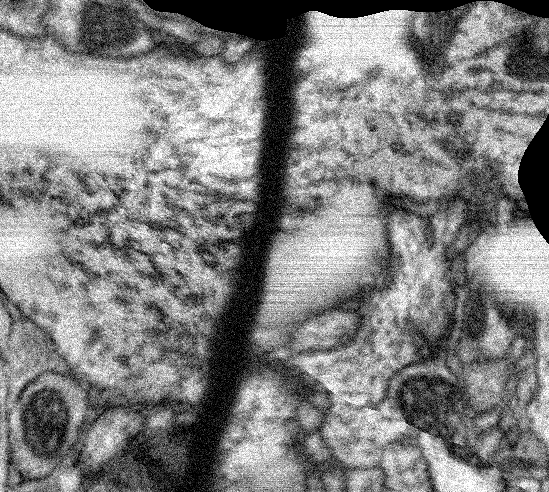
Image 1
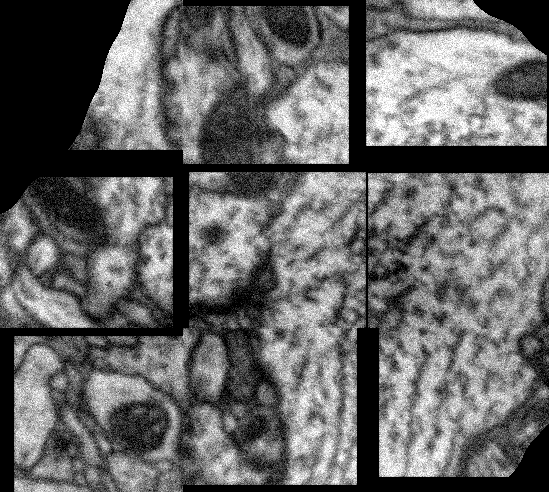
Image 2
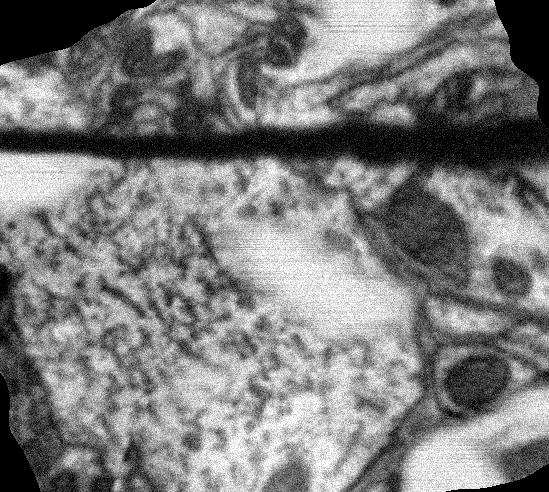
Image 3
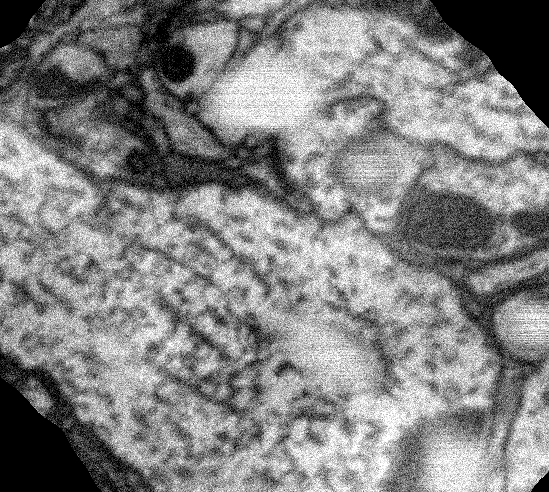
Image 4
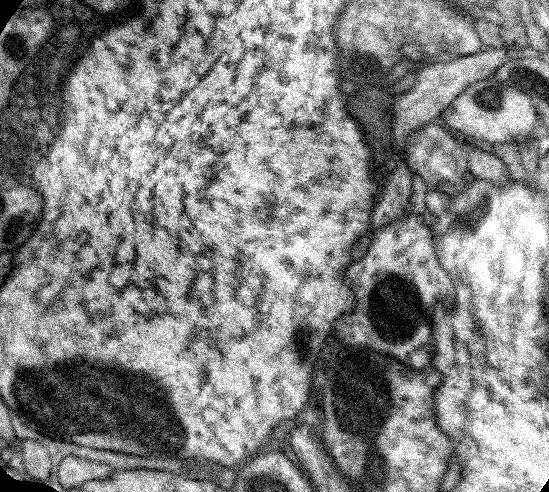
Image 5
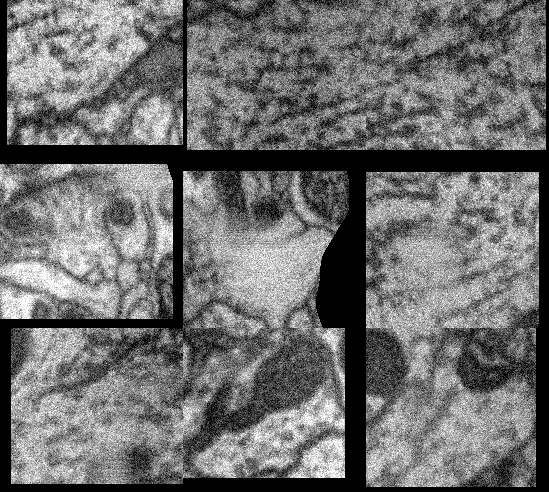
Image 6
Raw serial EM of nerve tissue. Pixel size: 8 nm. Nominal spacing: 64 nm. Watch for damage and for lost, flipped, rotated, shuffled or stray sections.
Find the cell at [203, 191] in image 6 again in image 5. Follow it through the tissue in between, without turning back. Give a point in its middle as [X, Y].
[490, 109]

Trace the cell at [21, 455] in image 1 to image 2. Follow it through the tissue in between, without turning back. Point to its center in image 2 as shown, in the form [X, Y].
[288, 25]

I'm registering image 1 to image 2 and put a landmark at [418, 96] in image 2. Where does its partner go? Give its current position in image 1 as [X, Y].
[67, 265]

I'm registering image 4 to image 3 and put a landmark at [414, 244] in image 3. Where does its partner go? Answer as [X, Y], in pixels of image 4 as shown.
[435, 239]

